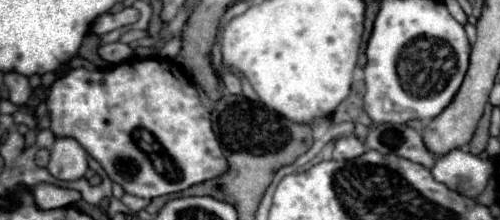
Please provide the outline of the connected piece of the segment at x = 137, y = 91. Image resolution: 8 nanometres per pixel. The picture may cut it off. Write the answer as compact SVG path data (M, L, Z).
M135 59L105 71L73 69L53 83L47 107L51 131L77 139L125 193L143 199L171 195L229 169L195 85L171 61Z

